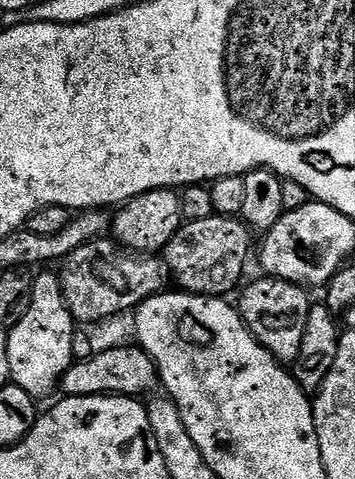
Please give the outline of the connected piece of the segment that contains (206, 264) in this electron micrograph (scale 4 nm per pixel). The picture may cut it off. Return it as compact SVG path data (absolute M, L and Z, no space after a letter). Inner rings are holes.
M217 215L210 219L185 221L162 251L162 260L177 290L196 293L200 297L224 297L245 280L248 252L254 249L252 237L253 230L236 217Z

